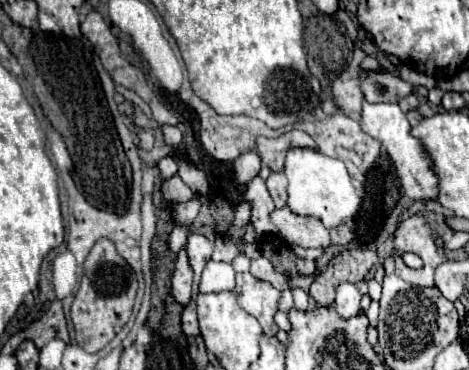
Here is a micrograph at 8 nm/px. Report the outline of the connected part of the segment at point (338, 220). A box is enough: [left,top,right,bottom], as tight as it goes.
[284,148,360,230]

